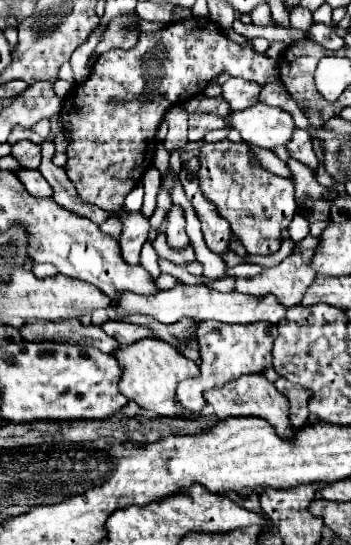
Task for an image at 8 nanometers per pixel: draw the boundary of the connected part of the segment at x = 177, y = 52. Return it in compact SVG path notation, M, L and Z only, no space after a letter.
M188 18L186 22L172 22L158 32L142 32L142 38L138 40L138 46L134 50L110 50L102 54L102 58L98 58L94 66L96 68L92 70L88 82L76 86L62 104L60 114L64 120L64 132L70 136L70 146L66 150L66 174L76 184L76 190L80 192L80 198L84 202L92 202L94 206L110 210L124 220L119 241L120 254L124 262L130 262L130 266L134 266L140 262L140 250L148 240L150 222L140 212L124 212L122 204L126 194L142 180L142 174L152 166L156 150L156 130L164 120L166 110L180 102L186 102L194 94L200 94L222 72L250 80L256 78L254 82L264 86L268 82L278 82L278 68L274 60L256 52L252 44L236 44L228 40L222 30L208 18Z

